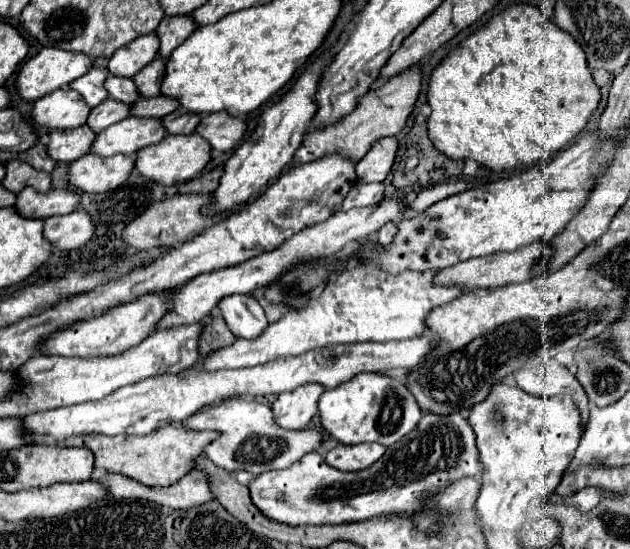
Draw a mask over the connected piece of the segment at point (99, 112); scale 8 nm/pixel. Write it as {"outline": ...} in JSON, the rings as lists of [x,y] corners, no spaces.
{"outline":[[[106,98],[102,104],[98,104],[96,108],[90,110],[86,126],[92,128],[94,132],[100,132],[100,130],[104,130],[104,128],[120,122],[120,120],[126,118],[126,116],[130,116],[128,104],[122,104],[122,102],[118,102],[118,100]]]}

